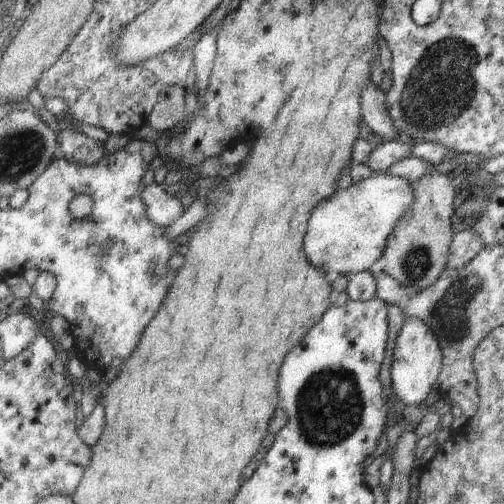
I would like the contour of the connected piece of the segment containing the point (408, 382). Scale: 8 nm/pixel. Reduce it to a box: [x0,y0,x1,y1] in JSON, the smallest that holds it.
[392,317,443,404]

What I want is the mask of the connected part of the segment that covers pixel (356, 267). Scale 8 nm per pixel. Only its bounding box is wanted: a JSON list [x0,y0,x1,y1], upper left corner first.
[305,173,415,275]

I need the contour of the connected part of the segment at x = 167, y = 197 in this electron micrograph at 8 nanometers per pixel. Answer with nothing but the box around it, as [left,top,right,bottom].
[143,183,185,228]

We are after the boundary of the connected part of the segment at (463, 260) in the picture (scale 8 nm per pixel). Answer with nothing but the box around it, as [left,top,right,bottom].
[447,229,483,269]

